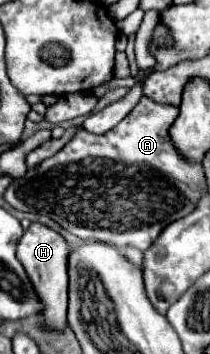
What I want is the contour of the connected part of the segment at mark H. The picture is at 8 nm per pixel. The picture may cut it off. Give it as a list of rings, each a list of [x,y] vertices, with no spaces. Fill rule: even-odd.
[[[32,223],[30,229],[22,235],[18,241],[18,253],[16,257],[24,265],[30,283],[34,285],[34,291],[38,293],[38,299],[42,301],[42,323],[46,329],[52,331],[64,331],[66,329],[66,305],[68,305],[68,275],[66,275],[66,257],[68,257],[68,245],[62,235],[58,235],[54,229]]]

